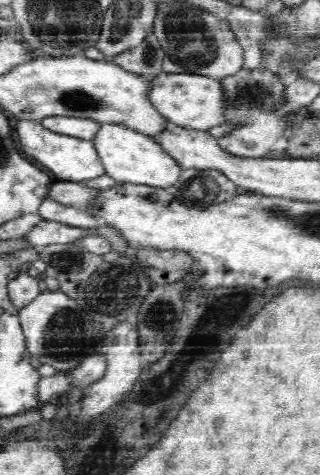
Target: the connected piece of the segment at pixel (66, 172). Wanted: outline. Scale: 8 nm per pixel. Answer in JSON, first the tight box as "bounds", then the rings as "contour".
{"bounds":[16,120,106,182],"contour":[[[17,120],[16,127],[16,135],[23,144],[23,151],[38,161],[45,170],[52,173],[56,180],[86,182],[105,175],[106,169],[101,163],[92,140],[53,133],[45,129],[37,120]]]}

